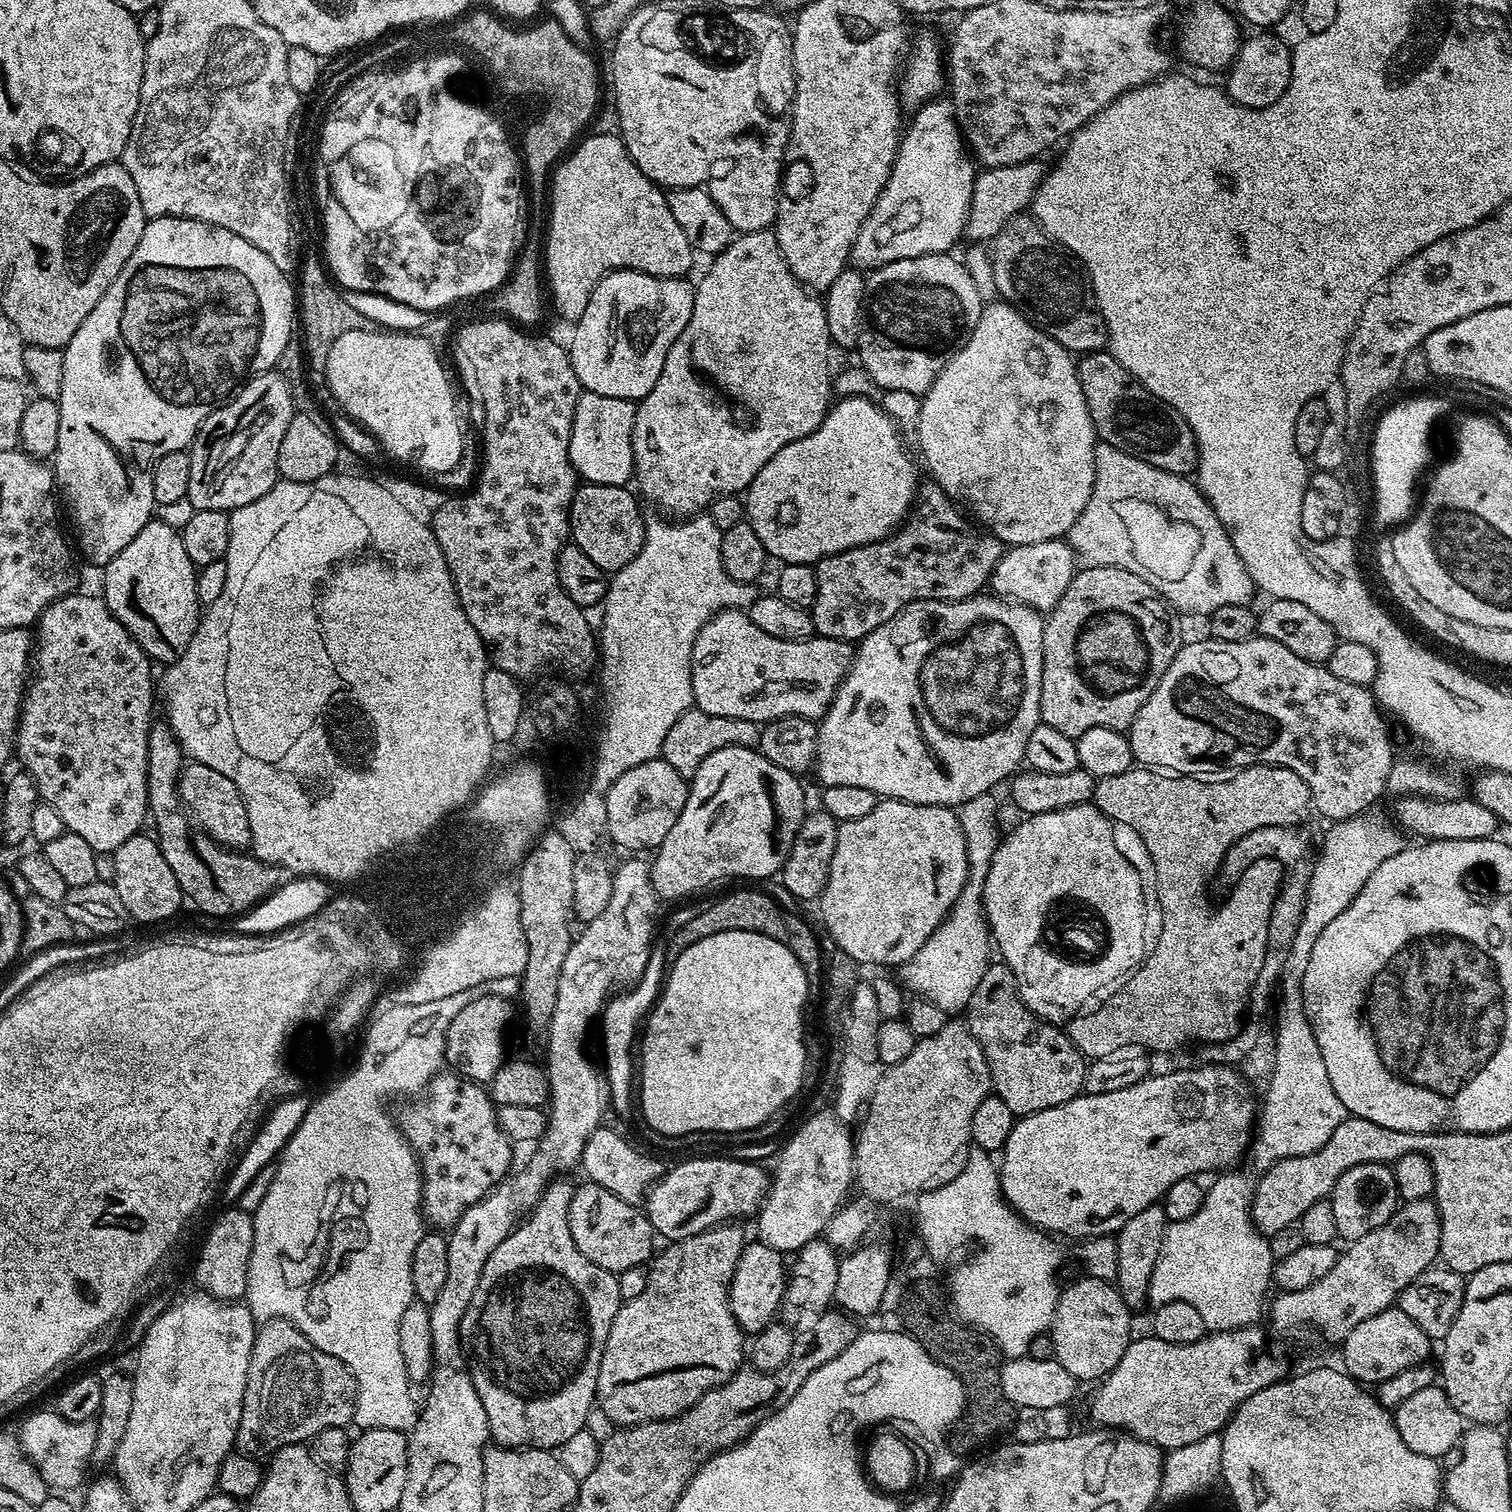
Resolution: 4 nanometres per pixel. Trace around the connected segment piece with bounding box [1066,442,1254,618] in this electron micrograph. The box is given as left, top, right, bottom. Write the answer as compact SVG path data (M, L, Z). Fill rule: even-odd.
M1103 442L1097 443L1094 450L1094 490L1090 502L1078 514L1066 539L1085 565L1105 564L1138 574L1177 613L1193 612L1207 618L1221 606L1248 604L1254 593L1250 574L1234 550L1228 529L1214 514L1199 487L1188 476L1158 470L1158 466L1150 466L1150 462L1142 462L1142 458L1134 458Z

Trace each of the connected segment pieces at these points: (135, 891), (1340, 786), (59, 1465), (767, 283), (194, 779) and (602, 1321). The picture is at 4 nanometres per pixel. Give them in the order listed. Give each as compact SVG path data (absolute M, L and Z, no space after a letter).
M137 834L126 838L122 846L118 846L116 852L111 853L114 860L114 878L112 885L118 890L118 898L122 898L122 906L126 906L129 917L133 921L141 920L144 924L156 924L159 920L168 920L180 908L180 903L185 903L186 897L180 889L178 878L174 878L174 870L170 870L170 865L166 858L162 858L160 845L156 843L151 835Z
M1254 634L1250 639L1242 642L1222 642L1205 638L1205 640L1196 640L1193 644L1185 643L1177 650L1166 674L1162 674L1158 686L1150 694L1150 698L1146 698L1142 710L1138 710L1127 737L1132 743L1132 758L1137 765L1151 766L1156 770L1167 770L1169 773L1182 776L1203 777L1205 772L1200 765L1203 760L1213 760L1214 763L1228 768L1224 770L1248 768L1251 764L1276 764L1279 768L1294 770L1294 774L1298 774L1298 778L1302 778L1302 782L1306 782L1310 790L1312 808L1320 811L1328 822L1335 822L1365 815L1369 811L1367 808L1380 795L1385 795L1394 757L1392 757L1392 740L1388 737L1388 724L1384 721L1383 715L1385 716L1385 713L1371 687L1354 682L1342 682L1342 678L1334 678L1334 674L1330 674L1327 666L1298 658L1298 654L1293 654L1289 648L1282 646L1282 642L1274 642L1259 634Z
M55 1410L36 1412L33 1416L26 1417L20 1424L20 1432L18 1431L20 1449L36 1467L37 1474L47 1482L49 1489L59 1490L64 1494L71 1493L71 1488L85 1483L84 1471L93 1463L95 1438L96 1424L92 1420L70 1422Z
M763 228L757 232L739 233L728 243L726 250L719 252L709 264L712 265L705 270L704 277L695 281L694 310L686 330L682 330L674 346L670 346L670 354L666 354L666 362L658 382L654 382L654 390L650 390L650 394L646 394L636 404L632 435L634 484L640 487L639 495L645 501L648 499L650 503L657 504L664 511L661 513L672 518L691 518L703 513L717 496L743 493L758 470L762 470L762 466L766 466L766 462L770 462L770 458L774 458L782 446L790 446L790 442L798 442L798 438L806 438L814 434L818 426L822 426L834 400L834 367L828 361L834 353L834 345L830 338L828 311L824 309L823 299L812 289L804 287L804 283L790 270L775 231Z
M185 763L180 769L176 793L180 795L180 803L190 820L192 815L191 823L196 823L200 827L197 829L209 840L215 840L229 850L244 850L252 844L252 827L246 814L246 802L242 794L238 794L238 786L234 786L226 774L218 774L218 770L210 770L210 766Z
M556 1178L549 1183L544 1197L531 1209L528 1221L510 1232L508 1237L493 1250L490 1258L486 1258L486 1266L482 1266L482 1278L478 1278L478 1286L474 1290L474 1298L470 1298L470 1306L466 1306L466 1314L460 1320L460 1343L466 1357L466 1367L472 1375L474 1390L478 1390L478 1398L482 1398L482 1406L486 1406L488 1431L491 1439L502 1448L547 1448L559 1449L566 1438L574 1438L574 1434L585 1431L590 1420L590 1413L596 1404L596 1379L598 1366L602 1362L602 1350L606 1342L606 1334L610 1334L610 1326L614 1314L618 1314L622 1297L617 1273L608 1272L602 1266L590 1262L578 1246L574 1246L574 1234L570 1234L568 1211L574 1191L564 1178Z

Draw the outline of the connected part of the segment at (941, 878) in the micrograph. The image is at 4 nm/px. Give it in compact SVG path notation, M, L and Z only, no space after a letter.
M881 799L862 818L843 821L836 829L834 854L828 877L818 897L820 920L839 951L850 954L857 965L899 965L900 943L908 936L912 915L927 900L936 900L937 917L947 916L952 903L964 888L968 870L968 851L960 829L959 815L943 804L911 804L905 800Z

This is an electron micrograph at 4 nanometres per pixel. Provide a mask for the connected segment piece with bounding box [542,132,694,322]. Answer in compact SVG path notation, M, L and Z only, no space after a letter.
M619 135L587 136L551 173L552 217L548 220L548 245L542 248L551 307L553 304L557 314L569 322L580 319L594 286L608 273L629 268L651 276L684 278L694 257L686 233L670 214L665 189L638 170Z

